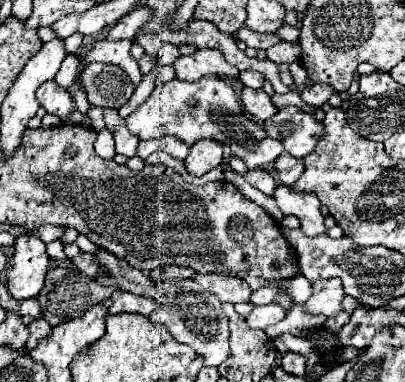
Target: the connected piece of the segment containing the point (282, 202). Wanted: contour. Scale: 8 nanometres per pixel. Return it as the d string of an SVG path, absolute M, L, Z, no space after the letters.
M278 185L274 195L276 205L282 213L294 213L300 219L300 229L308 237L324 235L328 229L324 225L324 217L320 213L320 201L312 193L296 193L286 185Z

